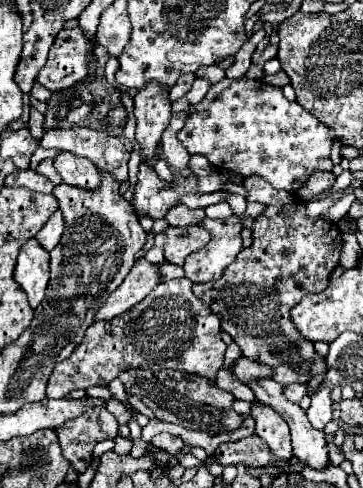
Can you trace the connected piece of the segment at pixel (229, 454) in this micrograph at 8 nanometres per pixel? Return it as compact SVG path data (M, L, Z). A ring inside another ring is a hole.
M256 434L242 440L220 444L215 455L217 462L220 462L222 466L226 464L268 466L274 462L274 458L270 456L270 450L266 448L266 442L262 442L262 438Z

